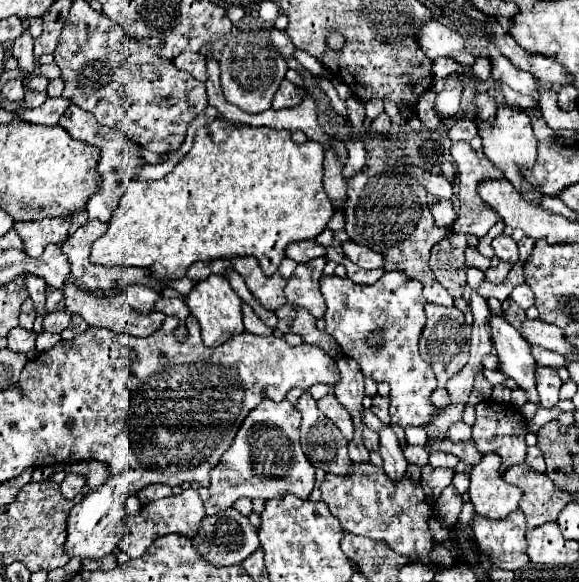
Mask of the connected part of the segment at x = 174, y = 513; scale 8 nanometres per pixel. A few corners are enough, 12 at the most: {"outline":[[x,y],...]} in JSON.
{"outline":[[197,490],[161,498],[127,516],[119,544],[139,558],[161,536],[197,536]]}

